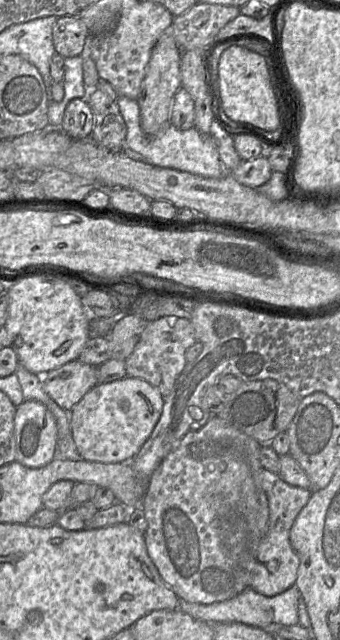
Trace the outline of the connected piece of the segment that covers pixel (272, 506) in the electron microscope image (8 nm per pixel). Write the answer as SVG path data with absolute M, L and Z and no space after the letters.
M262 469L260 472L260 484L264 489L269 503L269 521L266 534L255 548L247 552L247 532L246 532L246 552L243 552L243 567L250 575L249 588L260 593L261 595L272 597L283 593L290 587L294 586L297 579L298 568L300 564L299 557L293 549L290 542L290 530L304 506L308 503L311 491L294 487L284 482L278 474Z

